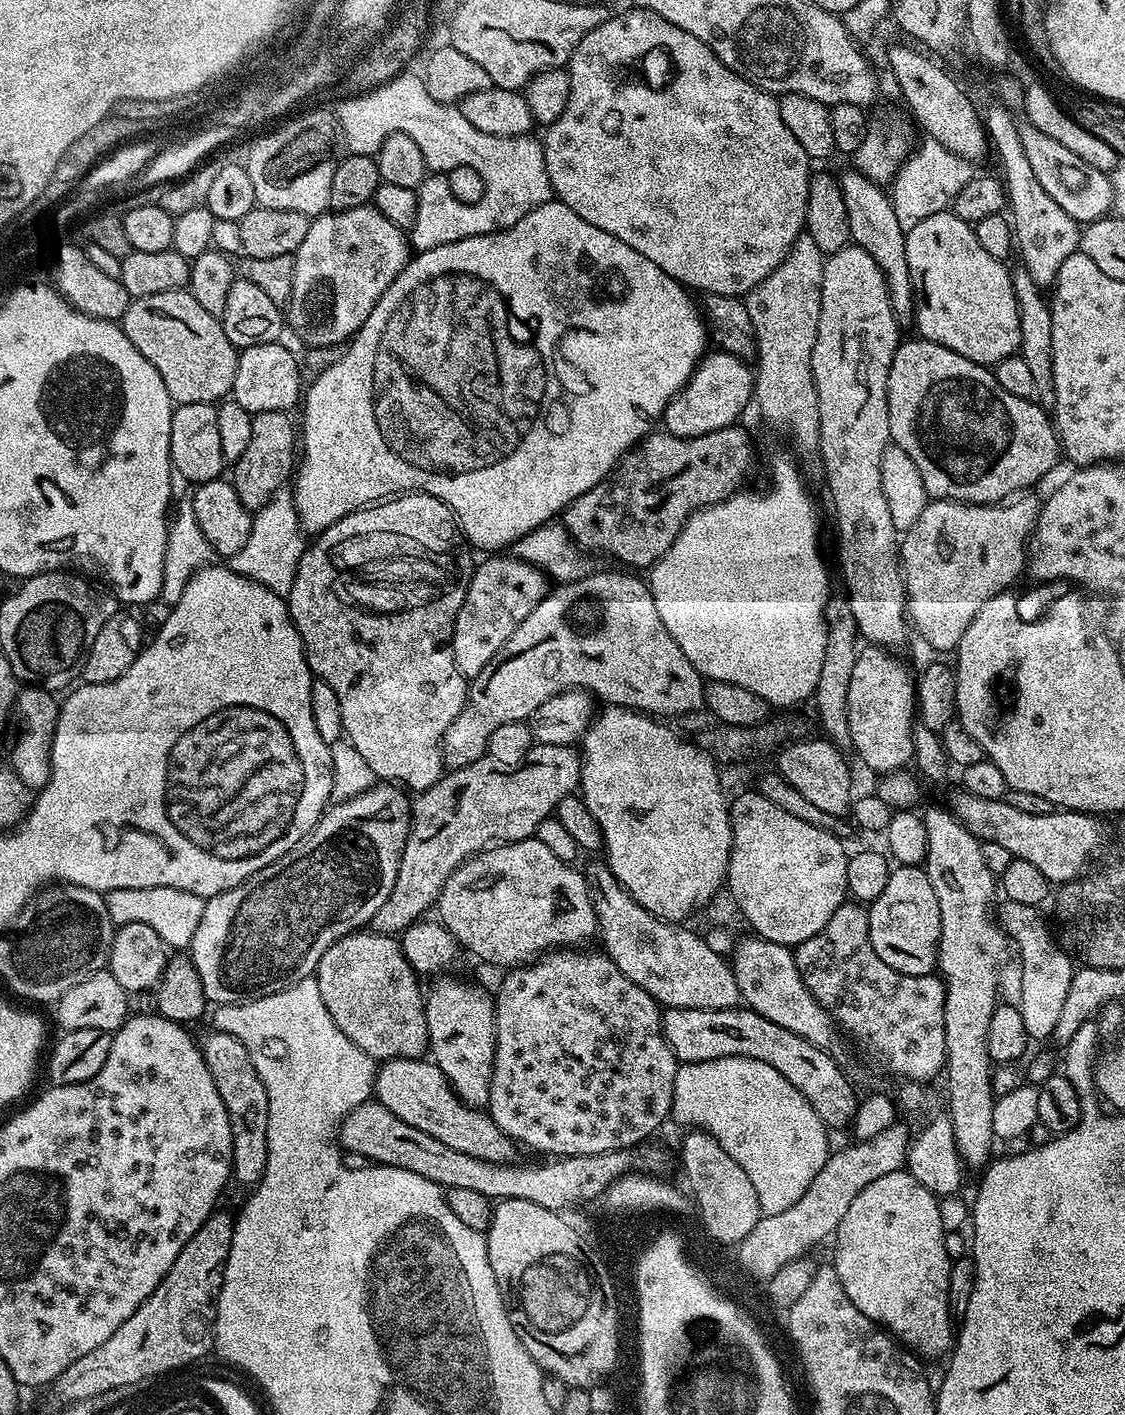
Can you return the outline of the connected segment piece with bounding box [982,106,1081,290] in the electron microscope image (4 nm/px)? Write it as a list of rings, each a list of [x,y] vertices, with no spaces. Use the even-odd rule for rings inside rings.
[[[1007,107],[992,108],[983,113],[984,127],[988,133],[994,156],[1000,159],[1000,168],[1004,171],[1002,183],[1006,193],[1006,208],[1010,213],[1010,223],[1014,233],[1014,246],[1020,252],[1022,266],[1027,269],[1034,282],[1042,290],[1051,289],[1056,283],[1058,270],[1062,270],[1062,262],[1070,258],[1070,254],[1078,251],[1080,246],[1081,225],[1046,190],[1038,183],[1034,169],[1022,146],[1020,124],[1015,120],[1013,113]],[[1012,211],[1012,212],[1011,212]]]

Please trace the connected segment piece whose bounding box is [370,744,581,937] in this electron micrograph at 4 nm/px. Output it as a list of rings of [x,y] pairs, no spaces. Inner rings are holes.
[[[536,744],[521,764],[505,766],[503,762],[485,758],[470,766],[451,769],[440,777],[438,783],[419,793],[412,804],[412,829],[408,831],[394,890],[390,890],[390,898],[382,902],[382,910],[374,914],[371,931],[383,936],[399,937],[423,917],[420,915],[431,904],[433,907],[439,901],[446,878],[450,878],[450,874],[454,874],[454,870],[458,870],[465,860],[502,844],[535,837],[538,822],[553,815],[558,802],[579,789],[580,757],[581,753],[575,747],[566,744]]]

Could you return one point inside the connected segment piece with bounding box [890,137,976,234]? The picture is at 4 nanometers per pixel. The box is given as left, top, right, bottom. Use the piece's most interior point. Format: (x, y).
(927, 182)

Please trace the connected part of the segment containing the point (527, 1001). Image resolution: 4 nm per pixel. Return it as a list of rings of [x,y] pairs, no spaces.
[[[575,947],[553,950],[543,953],[530,964],[517,966],[507,973],[508,976],[494,992],[496,1009],[496,1053],[492,1067],[490,1082],[490,1098],[486,1111],[493,1122],[507,1134],[521,1149],[529,1148],[532,1152],[541,1152],[544,1158],[561,1156],[589,1156],[590,1154],[606,1154],[623,1148],[634,1148],[643,1144],[660,1123],[669,1119],[672,1111],[672,1095],[674,1094],[674,1078],[678,1061],[676,1055],[664,1037],[662,1027],[662,1008],[655,998],[646,994],[642,986],[634,986],[612,959],[606,954],[595,956],[588,950],[577,950]]]

